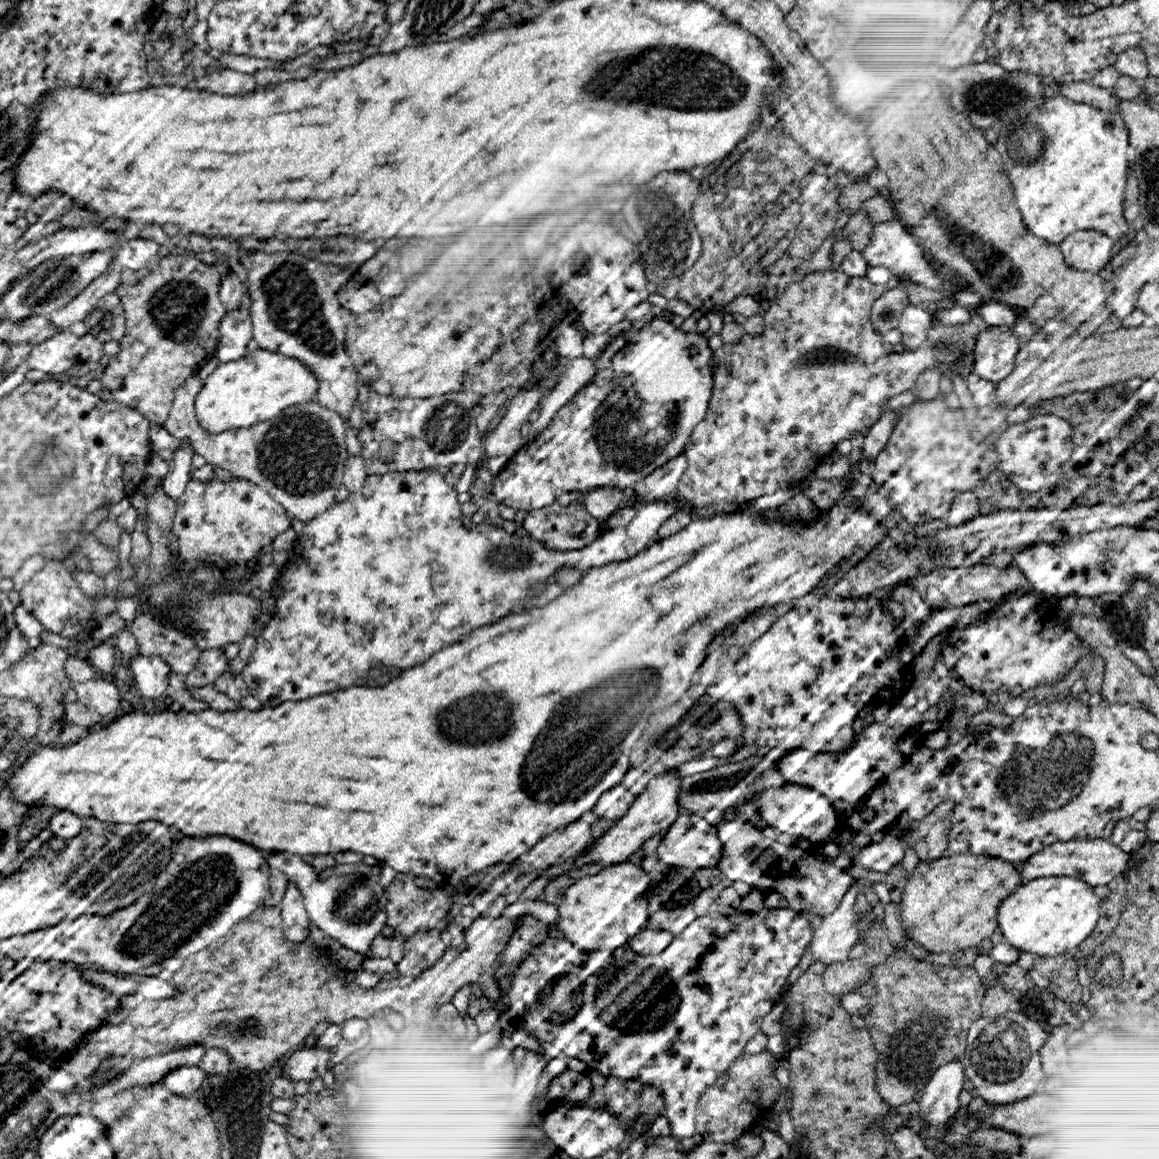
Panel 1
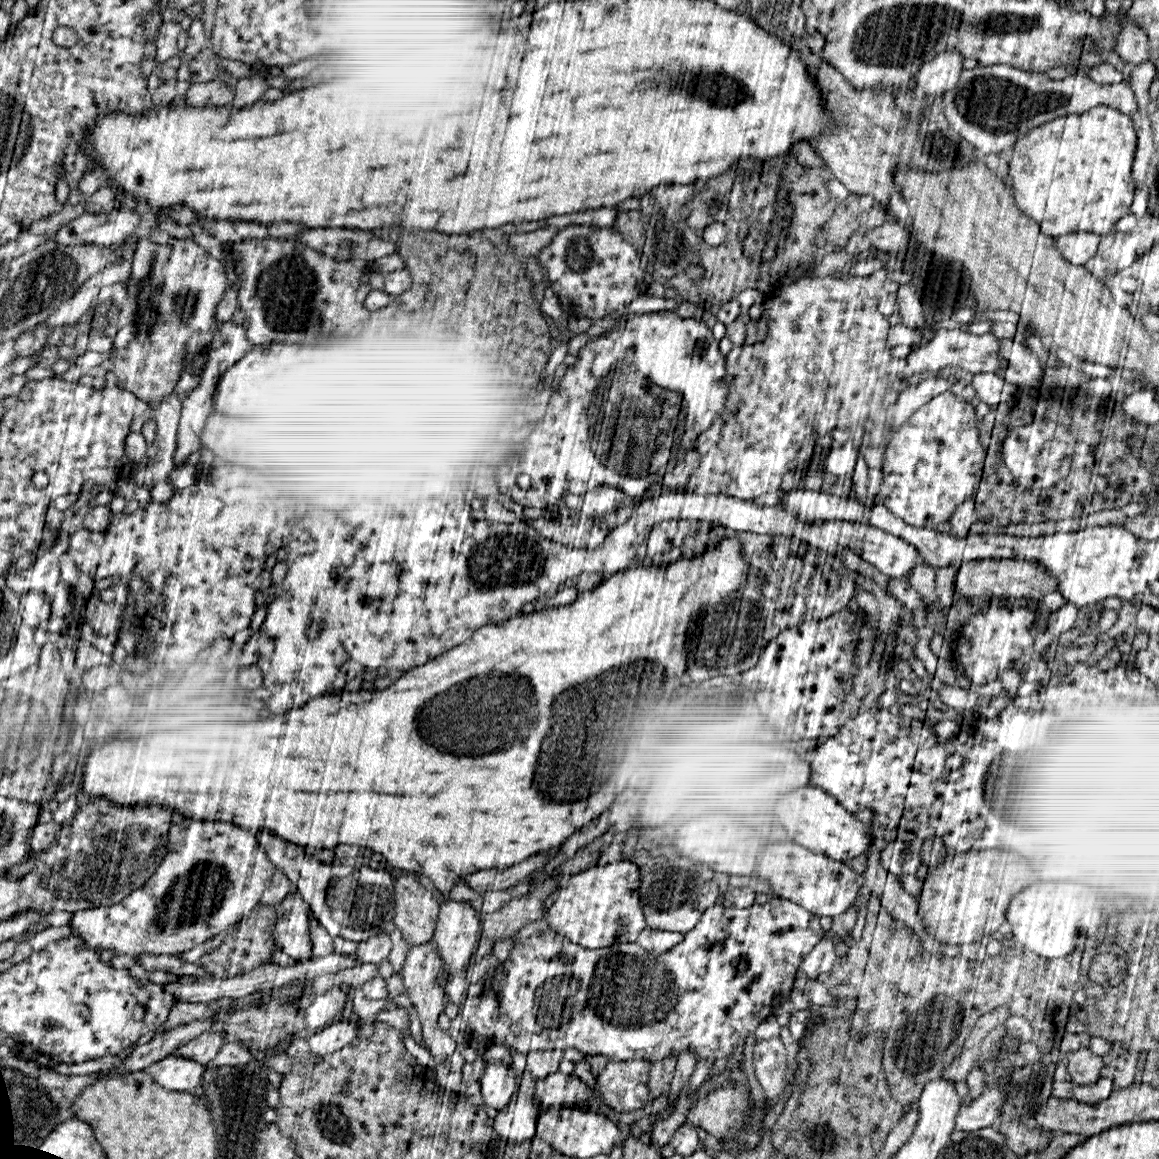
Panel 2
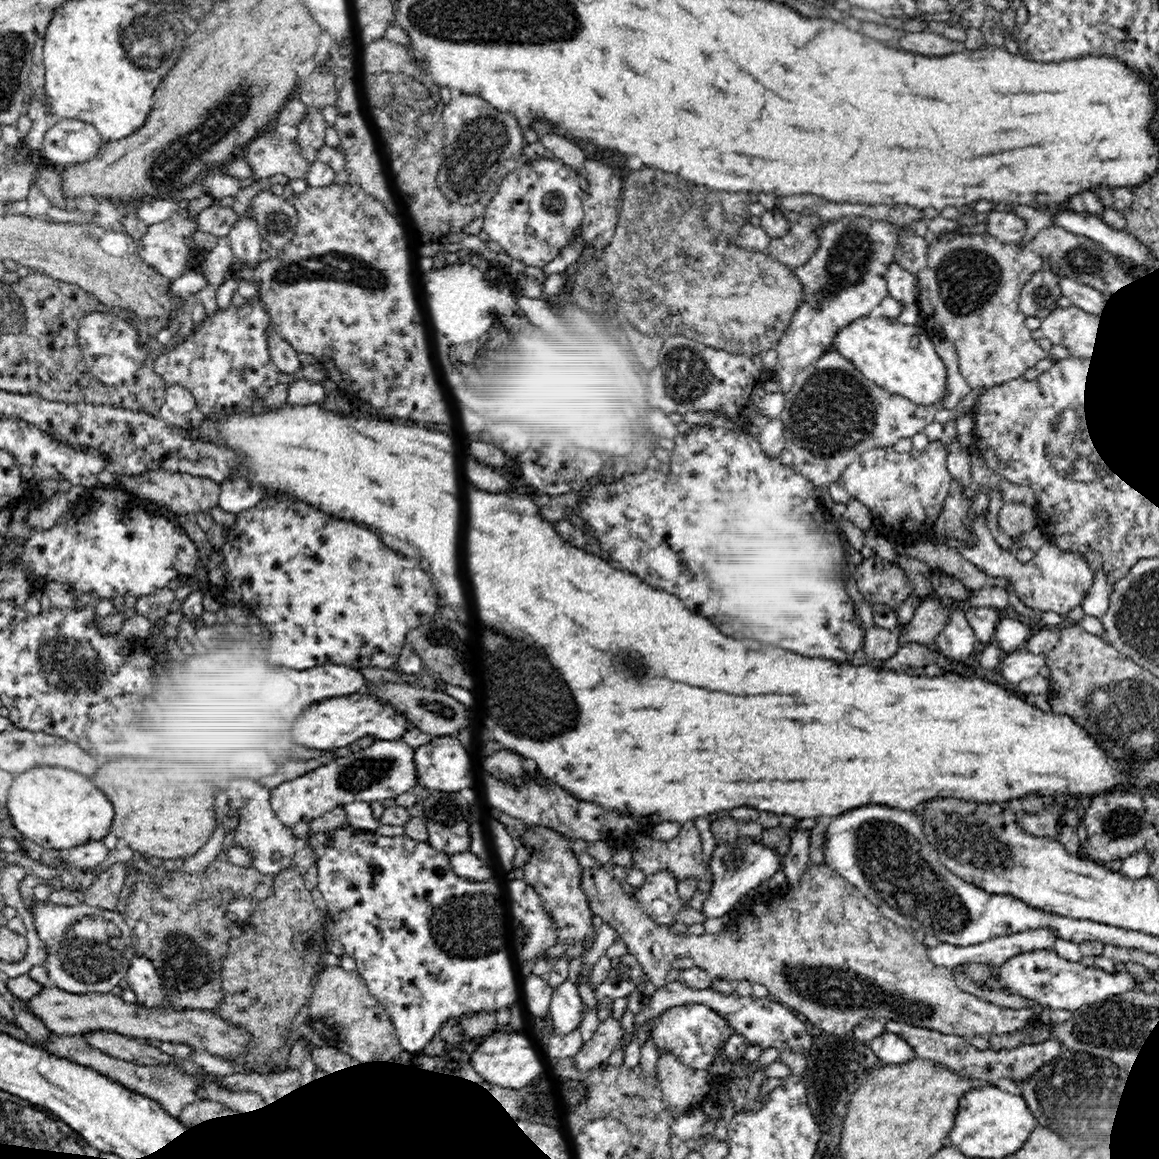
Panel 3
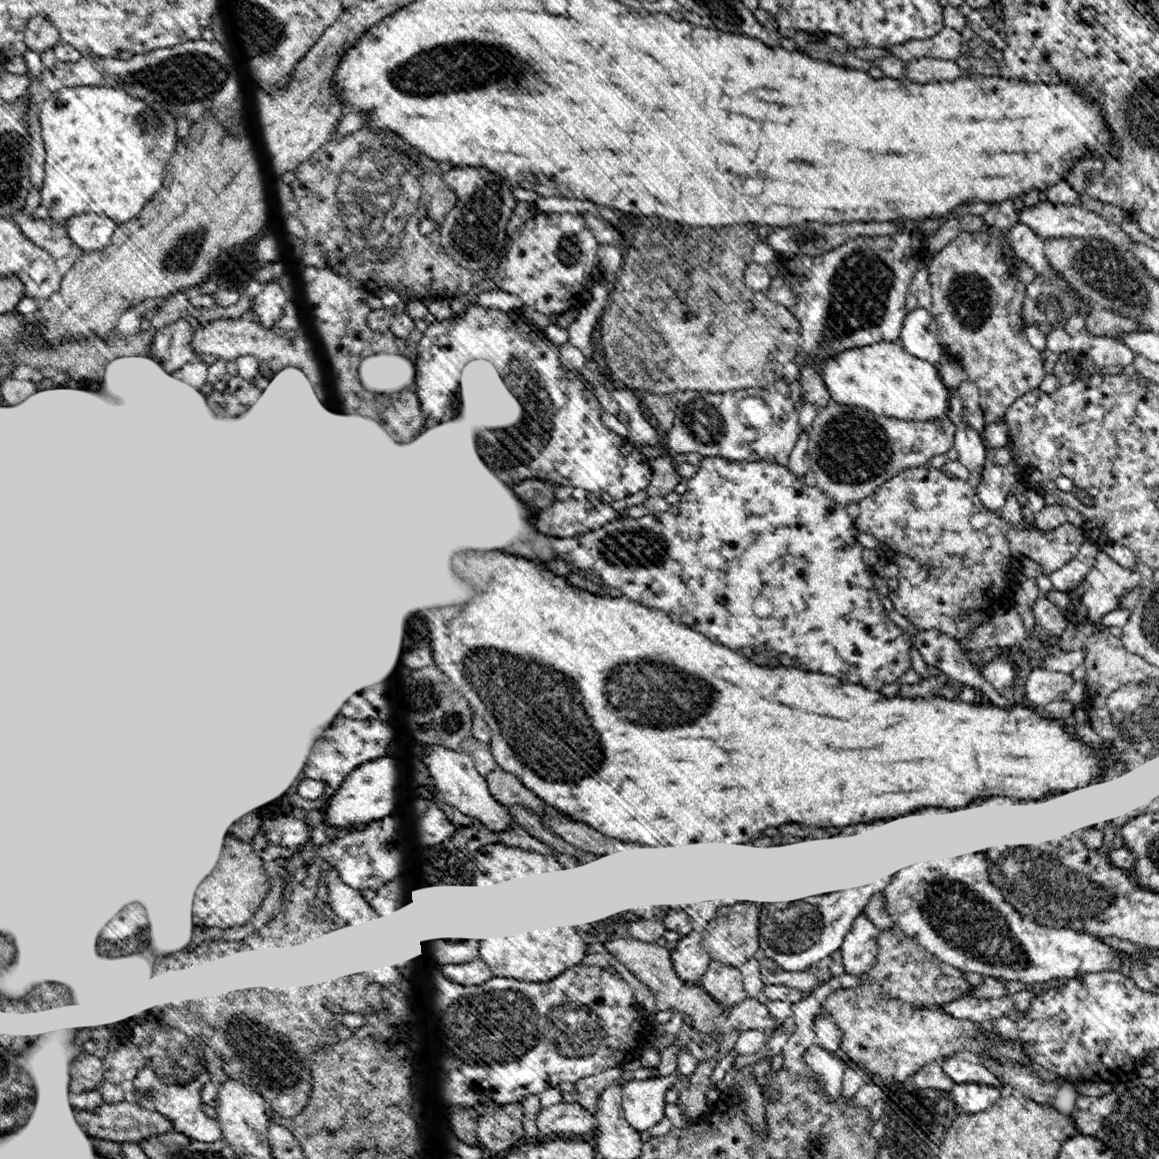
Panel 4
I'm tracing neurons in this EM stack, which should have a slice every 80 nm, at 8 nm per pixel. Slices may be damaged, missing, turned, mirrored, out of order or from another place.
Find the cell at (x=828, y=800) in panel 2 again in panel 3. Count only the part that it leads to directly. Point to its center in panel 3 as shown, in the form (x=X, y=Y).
(x=336, y=722)

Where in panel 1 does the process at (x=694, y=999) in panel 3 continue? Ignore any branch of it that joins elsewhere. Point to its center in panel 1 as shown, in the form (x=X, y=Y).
(x=307, y=1064)

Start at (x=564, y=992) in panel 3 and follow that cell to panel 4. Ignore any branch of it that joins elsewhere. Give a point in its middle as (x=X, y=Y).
(x=644, y=1098)

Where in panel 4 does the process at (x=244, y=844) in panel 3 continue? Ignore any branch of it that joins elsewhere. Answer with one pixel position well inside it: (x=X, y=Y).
(x=347, y=903)

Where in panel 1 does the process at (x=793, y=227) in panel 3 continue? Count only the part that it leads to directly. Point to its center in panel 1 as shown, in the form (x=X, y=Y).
(x=358, y=299)

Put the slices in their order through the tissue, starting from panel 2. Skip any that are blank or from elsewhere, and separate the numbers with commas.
2, 4, 1, 3

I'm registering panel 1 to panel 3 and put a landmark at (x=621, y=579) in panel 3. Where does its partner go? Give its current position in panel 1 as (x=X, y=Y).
(x=490, y=636)

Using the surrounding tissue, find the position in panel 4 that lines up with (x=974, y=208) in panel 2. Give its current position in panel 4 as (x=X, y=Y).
(x=206, y=188)

